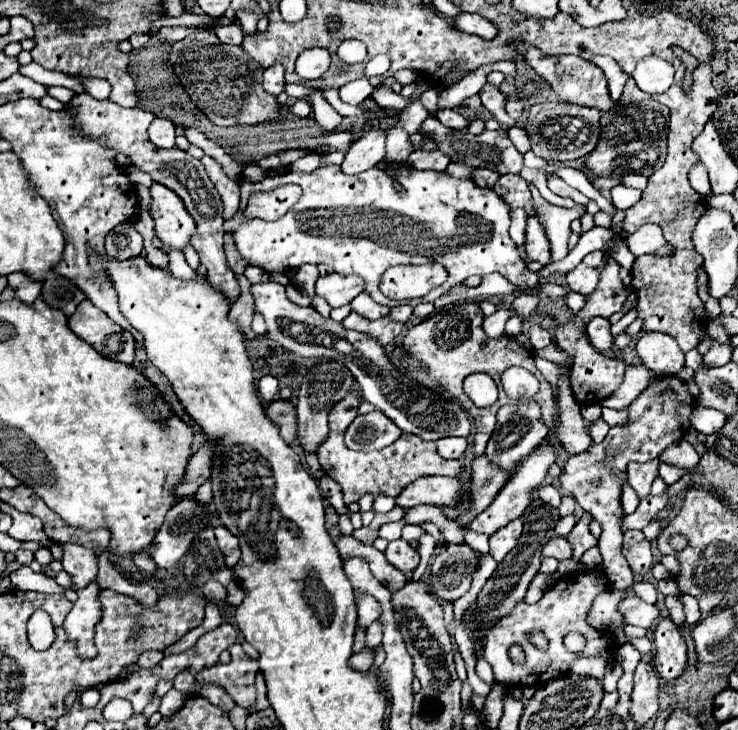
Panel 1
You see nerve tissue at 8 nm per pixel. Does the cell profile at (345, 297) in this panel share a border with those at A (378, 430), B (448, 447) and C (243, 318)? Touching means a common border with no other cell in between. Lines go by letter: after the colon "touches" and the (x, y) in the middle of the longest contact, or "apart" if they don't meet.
A: apart
B: apart
C: apart

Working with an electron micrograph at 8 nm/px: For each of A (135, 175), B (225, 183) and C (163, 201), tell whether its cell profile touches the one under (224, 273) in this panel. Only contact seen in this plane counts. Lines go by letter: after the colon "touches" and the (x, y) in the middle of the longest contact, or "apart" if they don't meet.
A: touches (144, 171)
B: touches (214, 187)
C: touches (183, 206)

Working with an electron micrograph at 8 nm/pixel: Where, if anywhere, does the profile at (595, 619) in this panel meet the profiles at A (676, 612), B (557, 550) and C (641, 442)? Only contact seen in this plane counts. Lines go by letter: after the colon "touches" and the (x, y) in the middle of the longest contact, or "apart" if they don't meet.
A: apart
B: apart
C: touches (615, 588)

